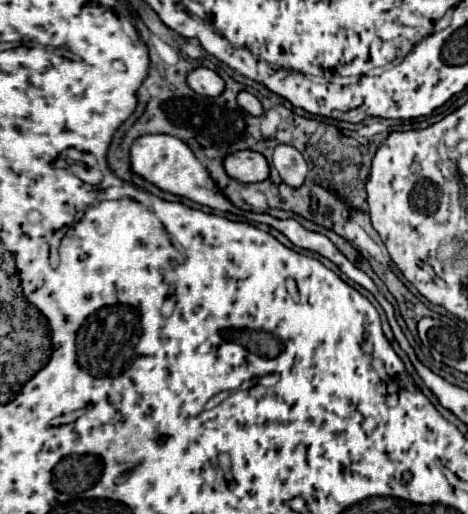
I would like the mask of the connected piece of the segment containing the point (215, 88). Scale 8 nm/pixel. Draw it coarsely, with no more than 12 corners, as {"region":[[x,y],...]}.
{"region":[[197,67],[187,77],[195,93],[217,97],[225,81],[207,67]]}

